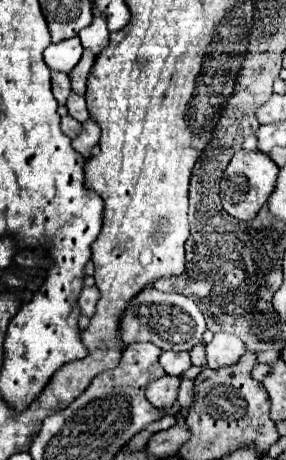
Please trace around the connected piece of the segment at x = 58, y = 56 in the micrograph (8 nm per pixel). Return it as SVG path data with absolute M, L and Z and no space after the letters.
M72 38L72 40L58 42L58 44L50 44L44 50L44 62L54 72L70 74L72 68L78 64L80 56L82 56L82 50L84 48L80 44L80 38Z

